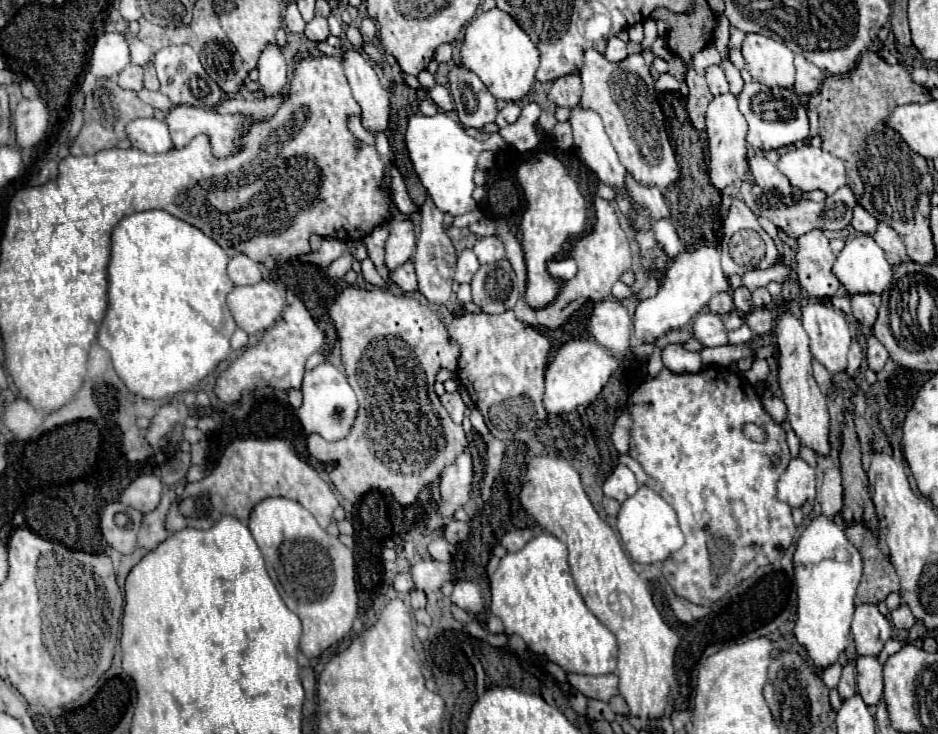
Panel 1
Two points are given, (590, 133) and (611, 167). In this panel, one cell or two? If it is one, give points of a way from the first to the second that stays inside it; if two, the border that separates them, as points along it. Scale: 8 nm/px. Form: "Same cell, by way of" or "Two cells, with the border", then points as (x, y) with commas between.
Same cell, by way of (613, 163)

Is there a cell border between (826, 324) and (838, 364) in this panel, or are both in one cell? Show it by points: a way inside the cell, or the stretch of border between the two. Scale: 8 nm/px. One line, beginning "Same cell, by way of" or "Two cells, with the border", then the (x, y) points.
Same cell, by way of (839, 343)

